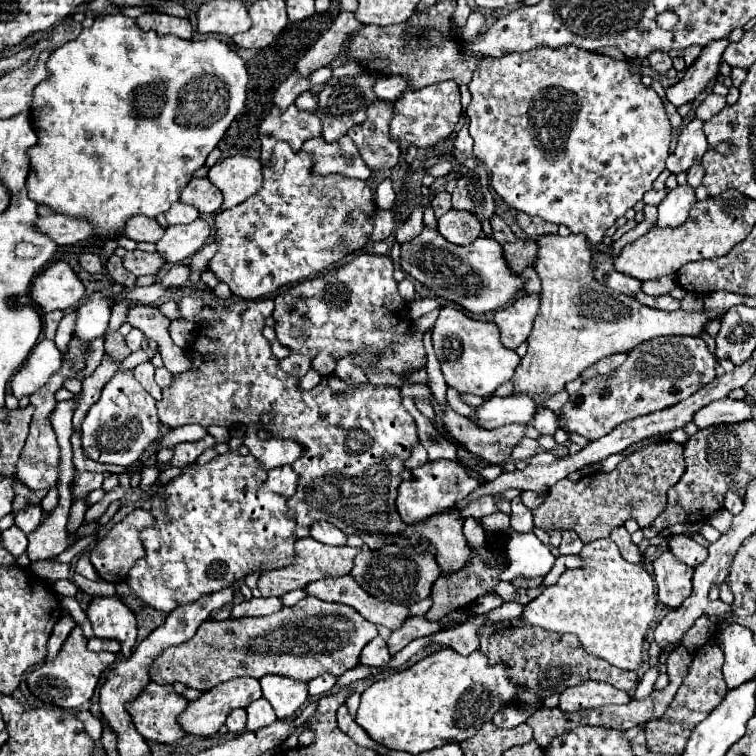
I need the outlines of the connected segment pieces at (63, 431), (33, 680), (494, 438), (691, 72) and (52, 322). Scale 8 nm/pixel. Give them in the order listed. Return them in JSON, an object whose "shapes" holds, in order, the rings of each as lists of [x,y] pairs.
{"shapes":[[[[67,400],[67,402],[59,402],[57,408],[53,410],[51,414],[51,424],[53,424],[53,430],[55,434],[61,438],[61,436],[69,436],[73,426],[71,426],[71,416],[73,416],[73,410],[75,410],[75,400]]],[[[77,626],[67,636],[65,644],[61,646],[61,650],[53,662],[45,662],[41,668],[27,674],[27,686],[31,688],[31,692],[37,698],[51,702],[63,710],[75,710],[89,702],[103,670],[107,670],[111,664],[115,664],[115,660],[117,660],[117,656],[113,652],[87,650],[87,638],[83,636],[83,630]]],[[[431,398],[431,406],[441,418],[445,430],[453,438],[461,440],[469,452],[477,454],[487,464],[503,464],[511,456],[513,446],[523,438],[523,424],[511,424],[497,430],[483,430],[471,424],[467,418],[459,416],[449,404],[439,404],[435,398]]],[[[719,40],[719,42],[711,42],[703,48],[701,56],[695,60],[693,66],[687,68],[685,76],[681,78],[681,82],[673,84],[671,88],[667,88],[667,100],[673,106],[683,106],[693,102],[705,88],[707,84],[719,74],[719,62],[721,62],[721,54],[727,48],[727,40]]],[[[51,312],[51,314],[45,314],[43,316],[43,336],[53,340],[55,338],[55,332],[57,332],[57,326],[63,318],[63,312]]]]}

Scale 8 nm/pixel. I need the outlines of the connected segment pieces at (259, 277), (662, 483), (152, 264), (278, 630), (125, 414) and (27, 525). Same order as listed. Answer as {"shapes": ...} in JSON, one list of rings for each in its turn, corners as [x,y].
{"shapes":[[[[279,142],[273,148],[269,164],[263,166],[263,184],[253,198],[221,210],[215,216],[213,234],[219,242],[217,254],[209,262],[209,270],[219,282],[225,282],[229,290],[245,300],[265,298],[277,292],[281,286],[301,282],[325,268],[337,264],[347,254],[363,250],[373,232],[371,216],[375,206],[375,196],[365,180],[355,180],[347,176],[317,176],[313,174],[313,158],[309,152],[293,152],[287,142]]],[[[667,440],[661,444],[649,444],[623,462],[609,474],[587,474],[579,482],[559,480],[549,488],[549,496],[533,512],[533,522],[537,528],[551,532],[551,530],[573,530],[579,534],[583,544],[607,538],[613,528],[623,526],[629,518],[637,520],[641,528],[647,528],[667,504],[667,490],[679,482],[685,472],[683,460],[683,446]]],[[[133,250],[127,252],[123,258],[123,266],[133,272],[135,276],[145,276],[145,274],[157,274],[165,266],[165,258],[157,252],[149,254],[143,250]]],[[[307,596],[305,600],[297,602],[293,608],[283,608],[263,618],[239,618],[239,620],[229,618],[225,622],[205,620],[193,638],[189,638],[179,646],[169,646],[157,656],[157,660],[149,668],[149,678],[157,684],[181,682],[195,690],[211,690],[213,686],[237,676],[261,678],[267,674],[279,674],[301,682],[309,682],[325,672],[341,676],[343,672],[355,668],[359,664],[359,654],[363,646],[375,636],[377,636],[377,626],[367,622],[351,606],[323,602],[319,598]]],[[[119,370],[105,384],[101,398],[91,406],[81,424],[83,454],[95,462],[129,468],[137,458],[159,440],[159,418],[155,400],[133,378],[133,370]]],[[[27,506],[25,510],[19,510],[15,514],[15,524],[25,532],[25,534],[31,534],[39,522],[43,518],[43,512],[41,512],[41,506]]]]}

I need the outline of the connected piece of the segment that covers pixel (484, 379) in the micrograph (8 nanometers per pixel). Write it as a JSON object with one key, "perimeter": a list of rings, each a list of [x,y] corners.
{"perimeter":[[[451,306],[441,308],[431,330],[431,340],[447,386],[459,390],[461,394],[475,394],[483,398],[493,396],[495,390],[515,374],[515,368],[521,362],[517,352],[501,346],[499,328],[493,322],[477,322]]]}

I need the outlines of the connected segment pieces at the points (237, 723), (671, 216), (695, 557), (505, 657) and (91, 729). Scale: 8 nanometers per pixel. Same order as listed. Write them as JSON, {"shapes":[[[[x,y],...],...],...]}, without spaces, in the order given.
{"shapes":[[[[235,708],[229,716],[227,716],[227,728],[233,734],[241,734],[245,730],[245,722],[247,722],[247,712],[243,708]]],[[[689,184],[673,188],[671,192],[667,192],[667,196],[659,204],[657,226],[673,228],[673,226],[683,224],[693,204],[695,204],[695,190]]],[[[677,534],[671,538],[669,542],[669,550],[681,560],[685,562],[687,566],[699,566],[701,562],[705,562],[707,558],[707,548],[705,546],[699,546],[693,538],[689,536],[683,536],[683,534]]],[[[525,618],[485,622],[477,634],[479,634],[479,652],[489,658],[489,664],[507,664],[513,670],[511,674],[513,682],[517,682],[517,686],[525,686],[541,700],[545,700],[551,694],[561,694],[565,688],[587,680],[607,682],[625,692],[631,692],[637,686],[635,672],[617,670],[609,662],[585,654],[585,650],[581,650],[581,642],[577,636],[541,630],[539,626],[525,622]]],[[[90,711],[78,712],[77,717],[83,722],[85,732],[87,732],[94,741],[101,738],[103,728],[99,718],[96,718]]]]}

